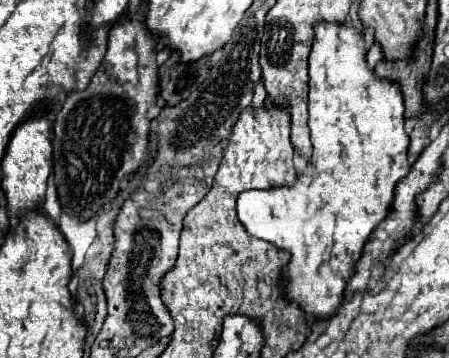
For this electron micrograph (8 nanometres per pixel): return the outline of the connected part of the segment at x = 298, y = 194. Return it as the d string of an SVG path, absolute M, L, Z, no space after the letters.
M319 22L315 26L315 42L309 54L309 130L311 130L311 142L313 142L313 156L311 162L307 166L307 170L303 172L301 180L297 178L297 182L287 188L271 188L271 190L247 190L237 198L237 218L243 224L243 228L247 230L249 236L253 238L261 238L271 242L273 246L277 246L279 250L285 250L291 258L289 264L285 264L281 268L281 278L285 278L285 282L281 282L281 290L285 292L283 296L289 302L295 302L305 314L311 314L315 320L323 320L329 318L331 314L337 312L337 308L343 304L343 292L345 286L351 278L351 274L355 272L355 264L363 254L363 246L365 242L371 238L373 230L387 220L385 216L389 216L393 200L395 200L395 186L399 180L403 180L409 174L409 162L407 162L407 146L409 146L409 136L405 132L405 118L403 118L403 98L401 98L401 90L397 90L397 86L393 86L393 82L389 80L381 80L377 78L365 62L365 40L363 34L359 34L355 28L351 26L341 26L341 24L331 24L331 22Z

